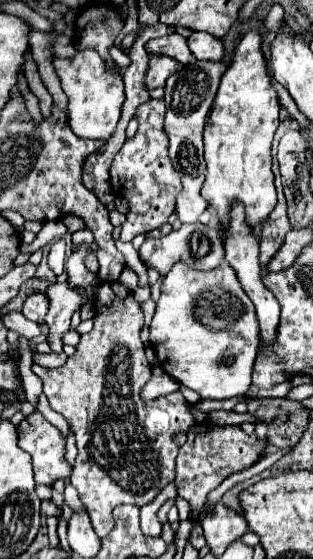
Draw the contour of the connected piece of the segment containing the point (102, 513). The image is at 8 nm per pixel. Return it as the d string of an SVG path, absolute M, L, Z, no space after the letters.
M103 282L103 284L99 286L99 296L97 296L97 300L95 300L95 326L93 326L93 330L91 330L89 334L83 334L83 336L81 336L81 342L79 342L79 346L77 346L77 354L71 356L61 368L43 368L43 366L33 364L33 372L43 380L43 392L47 394L51 408L57 410L57 412L61 412L61 414L67 418L67 422L73 426L73 430L75 430L75 436L77 436L77 450L79 450L79 454L77 454L77 460L75 460L75 466L73 466L71 484L77 488L81 502L87 506L89 516L91 516L93 530L97 532L99 538L107 538L107 536L113 532L111 510L113 510L115 506L119 506L119 504L135 504L135 506L141 506L141 508L143 508L145 504L153 502L155 496L157 496L157 494L159 494L159 492L161 492L161 490L163 490L163 488L175 478L175 458L177 458L177 452L179 452L179 444L175 442L173 436L175 436L177 432L187 432L189 426L197 424L197 422L195 422L193 408L199 408L201 412L209 414L209 412L213 412L213 410L221 410L221 408L223 408L223 410L233 410L235 402L243 400L243 396L239 396L239 398L227 398L227 400L199 400L197 404L189 404L189 402L183 398L181 392L173 392L173 394L163 396L163 398L157 398L157 400L141 402L141 400L139 400L139 390L141 390L143 384L147 384L149 378L151 378L151 364L149 364L147 358L145 358L145 348L143 348L141 338L139 338L141 328L143 328L143 312L141 312L141 306L133 300L133 292L131 292L129 288L125 288L123 284L119 284L119 282Z

